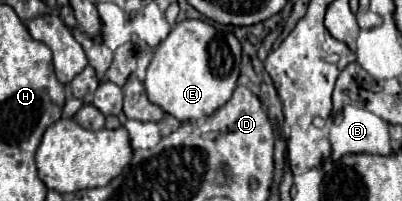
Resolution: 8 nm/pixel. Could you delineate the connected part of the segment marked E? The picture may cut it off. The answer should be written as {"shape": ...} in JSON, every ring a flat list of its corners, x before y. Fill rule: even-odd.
{"shape":[[184,20,172,28,166,40,154,50,146,70,144,88,148,100,180,122,200,120,222,108,240,74,240,42,234,34,220,34,204,20]]}

